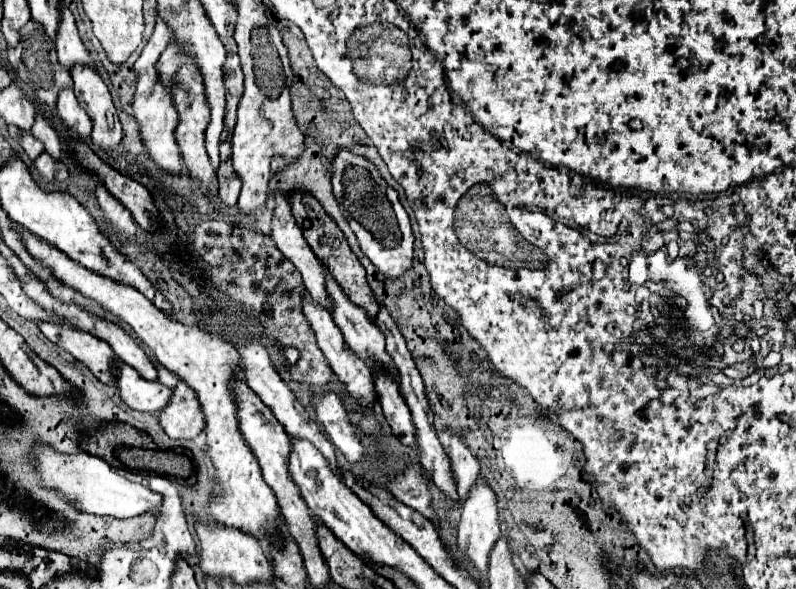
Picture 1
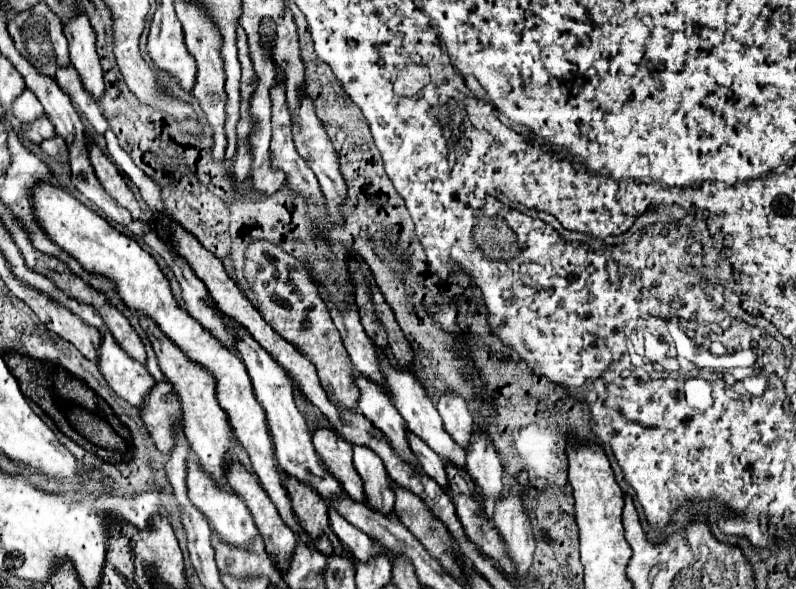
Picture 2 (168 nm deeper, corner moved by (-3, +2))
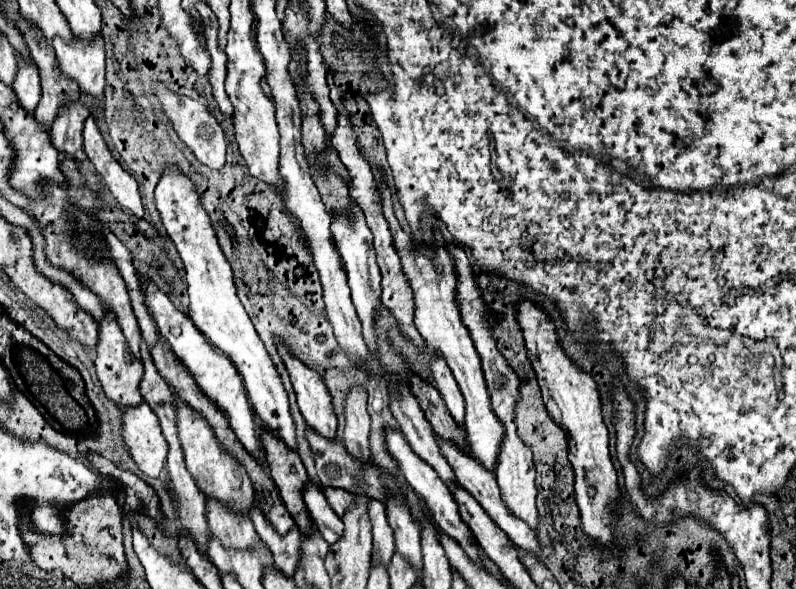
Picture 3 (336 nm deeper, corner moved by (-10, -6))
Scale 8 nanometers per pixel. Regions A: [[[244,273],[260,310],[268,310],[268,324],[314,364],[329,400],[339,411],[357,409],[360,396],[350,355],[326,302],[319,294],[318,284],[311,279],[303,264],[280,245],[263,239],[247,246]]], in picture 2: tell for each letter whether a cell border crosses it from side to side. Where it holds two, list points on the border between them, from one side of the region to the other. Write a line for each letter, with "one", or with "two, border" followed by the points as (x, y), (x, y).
A: one

